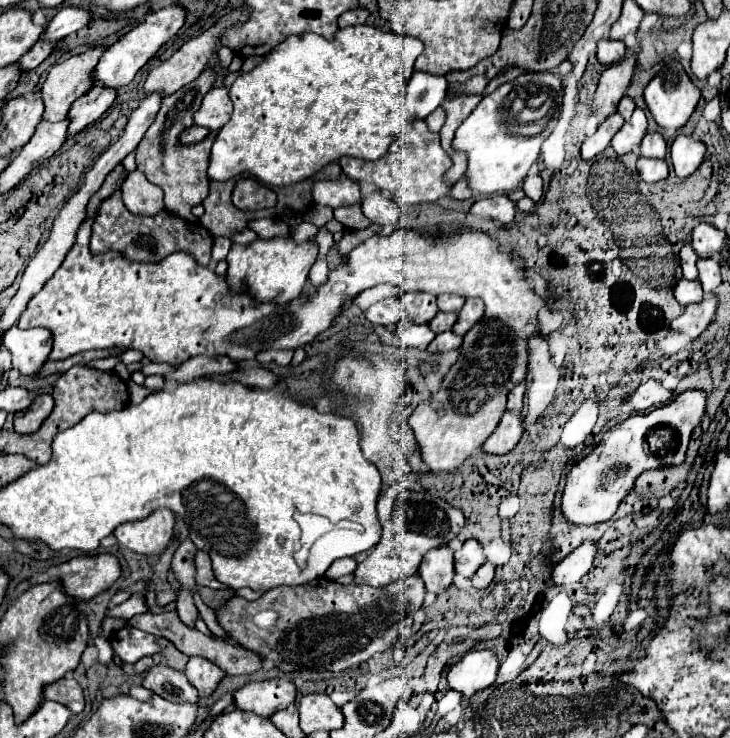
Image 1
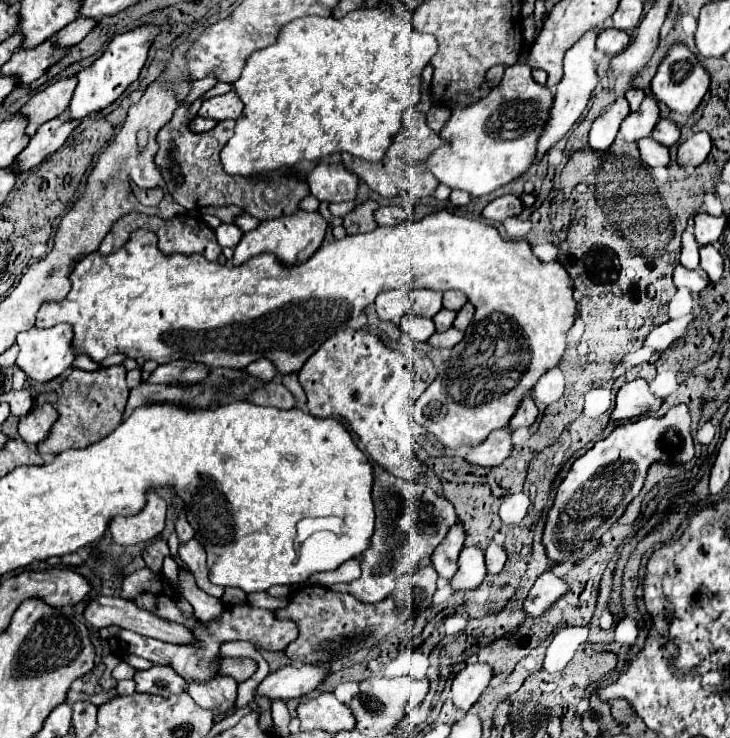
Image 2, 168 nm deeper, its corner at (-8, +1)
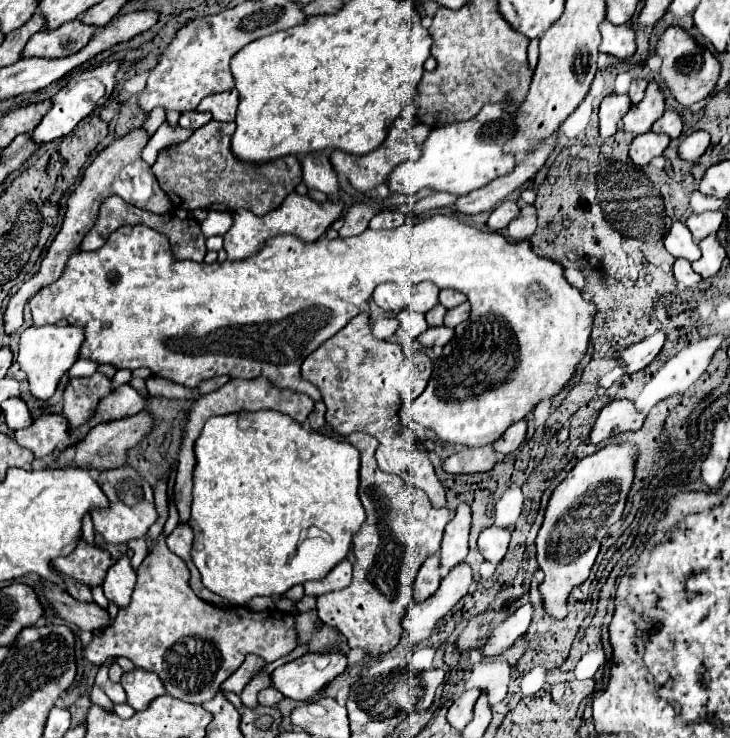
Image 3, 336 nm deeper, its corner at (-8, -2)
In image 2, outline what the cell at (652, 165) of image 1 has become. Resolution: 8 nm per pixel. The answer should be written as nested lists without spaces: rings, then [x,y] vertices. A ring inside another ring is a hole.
[[[644,137],[638,141],[638,149],[640,149],[640,157],[644,163],[648,163],[650,167],[658,167],[658,165],[668,165],[670,157],[668,157],[668,147],[664,147],[662,143],[656,143],[652,137]]]

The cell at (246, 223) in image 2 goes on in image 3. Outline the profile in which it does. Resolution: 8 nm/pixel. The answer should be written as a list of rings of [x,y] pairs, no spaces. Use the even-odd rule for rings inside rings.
[[[210,212],[208,218],[200,224],[202,226],[202,232],[206,238],[214,236],[214,234],[226,234],[230,228],[232,228],[234,220],[232,220],[232,214],[226,214],[226,212]]]

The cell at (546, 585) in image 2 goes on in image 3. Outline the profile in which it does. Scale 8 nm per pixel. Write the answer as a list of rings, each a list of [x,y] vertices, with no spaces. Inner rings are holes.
[[[526,602],[524,606],[520,606],[512,616],[508,616],[500,628],[496,628],[492,632],[492,638],[484,644],[482,654],[484,656],[494,656],[494,654],[502,654],[506,652],[510,646],[514,646],[514,642],[526,634],[530,620],[534,614],[534,604]]]

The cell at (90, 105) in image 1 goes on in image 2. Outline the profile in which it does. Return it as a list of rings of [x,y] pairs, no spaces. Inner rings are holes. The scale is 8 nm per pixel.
[[[50,119],[48,123],[44,123],[36,131],[36,135],[30,137],[30,143],[26,145],[26,149],[16,157],[14,171],[26,173],[32,167],[40,165],[48,155],[52,155],[56,149],[64,145],[64,141],[68,139],[68,135],[78,123],[80,121],[64,121],[64,119]]]

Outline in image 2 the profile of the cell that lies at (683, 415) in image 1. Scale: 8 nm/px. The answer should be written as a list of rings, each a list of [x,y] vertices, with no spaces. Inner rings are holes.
[[[686,405],[672,407],[662,419],[644,417],[620,423],[606,439],[598,441],[588,453],[578,457],[560,483],[542,535],[548,559],[552,563],[578,565],[590,557],[598,549],[600,537],[622,517],[628,503],[640,493],[646,471],[654,461],[686,463],[692,457],[694,441]]]

